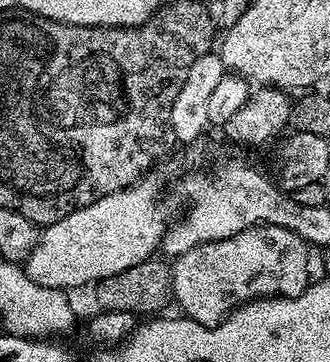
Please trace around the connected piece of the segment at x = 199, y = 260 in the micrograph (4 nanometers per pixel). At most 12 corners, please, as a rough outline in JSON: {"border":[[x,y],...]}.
{"border":[[276,224],[174,257],[174,303],[214,326],[300,296],[306,240]]}

